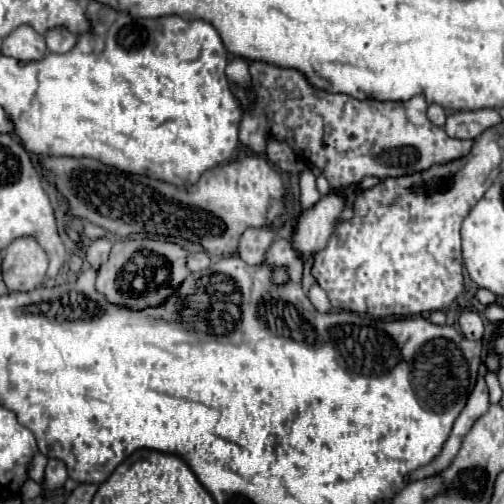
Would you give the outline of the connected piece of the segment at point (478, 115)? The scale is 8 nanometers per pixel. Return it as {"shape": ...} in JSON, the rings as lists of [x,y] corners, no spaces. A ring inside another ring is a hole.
{"shape":[[[477,109],[477,111],[457,111],[447,117],[445,133],[455,139],[475,139],[487,127],[501,121],[497,109]]]}

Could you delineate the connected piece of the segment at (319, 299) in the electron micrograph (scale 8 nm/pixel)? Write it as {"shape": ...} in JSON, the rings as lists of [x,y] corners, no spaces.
{"shape":[[[317,283],[309,289],[309,299],[311,299],[311,303],[315,305],[315,309],[321,311],[321,313],[327,313],[327,311],[331,309],[331,303],[329,303],[327,293],[325,293]]]}

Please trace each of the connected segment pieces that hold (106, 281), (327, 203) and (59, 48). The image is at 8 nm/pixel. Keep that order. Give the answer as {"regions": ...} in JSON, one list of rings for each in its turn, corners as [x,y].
{"regions":[[[[123,239],[113,245],[111,257],[99,267],[97,289],[105,293],[111,303],[121,303],[129,309],[145,309],[161,305],[189,275],[185,267],[187,251],[159,239]]],[[[337,193],[325,195],[315,207],[301,213],[293,233],[295,249],[301,255],[313,255],[327,245],[335,223],[345,207],[345,201]]],[[[55,27],[55,29],[47,29],[45,41],[51,53],[67,53],[77,43],[77,35],[65,27]]]]}

